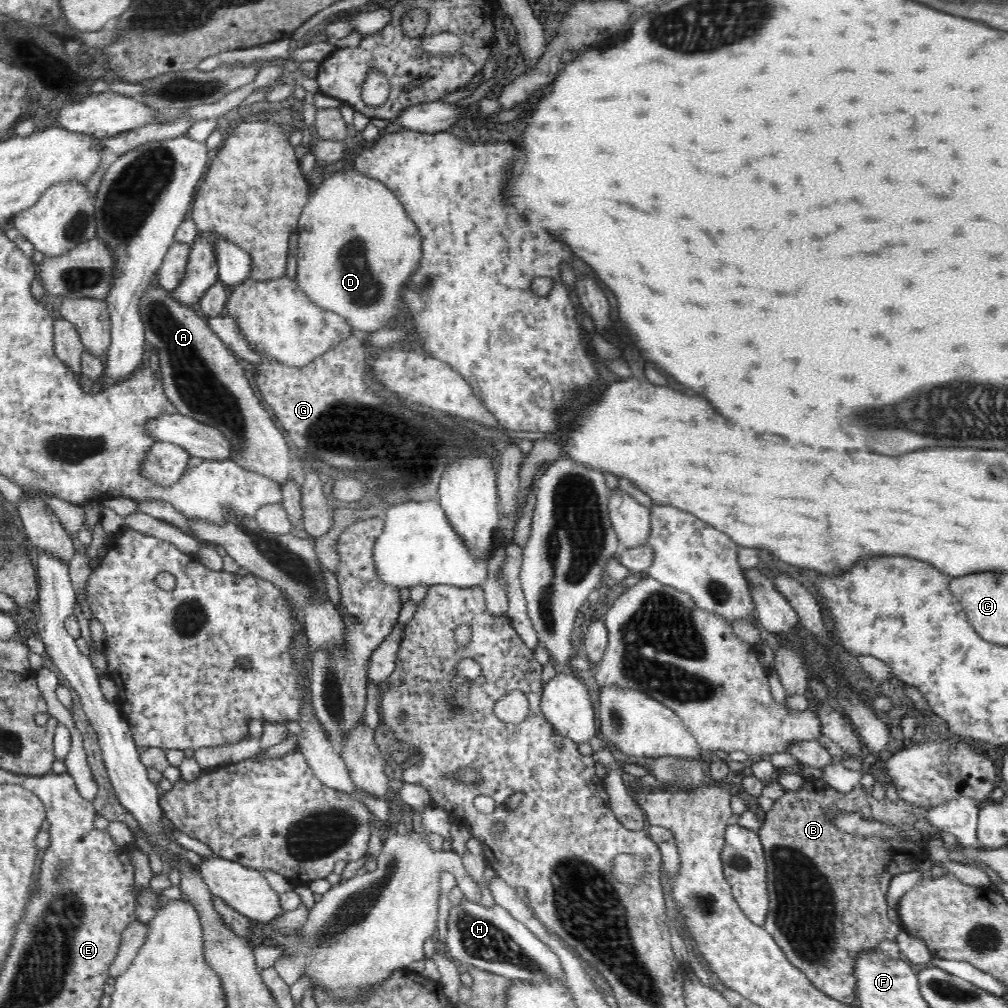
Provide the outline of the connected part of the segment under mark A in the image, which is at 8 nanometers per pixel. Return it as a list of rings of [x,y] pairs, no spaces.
[[[150,286],[141,294],[138,302],[138,312],[144,324],[145,341],[150,349],[155,349],[160,360],[160,371],[163,373],[164,393],[168,400],[179,409],[179,414],[189,416],[198,422],[210,425],[222,432],[231,442],[232,458],[236,464],[252,473],[271,477],[282,485],[290,478],[302,487],[305,481],[301,461],[290,454],[287,443],[274,424],[274,418],[262,406],[250,382],[246,380],[239,359],[227,345],[208,326],[206,320],[198,316],[188,306],[175,300],[165,288]]]

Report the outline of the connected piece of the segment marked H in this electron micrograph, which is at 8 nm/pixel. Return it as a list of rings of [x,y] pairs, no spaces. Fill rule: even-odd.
[[[463,898],[460,905],[452,906],[449,912],[446,942],[449,955],[460,966],[464,964],[478,971],[536,983],[537,986],[540,982],[552,982],[553,986],[567,990],[562,961],[558,955],[524,924],[512,918],[510,912],[502,906],[480,906],[471,899]]]

